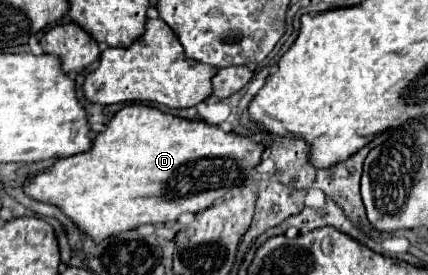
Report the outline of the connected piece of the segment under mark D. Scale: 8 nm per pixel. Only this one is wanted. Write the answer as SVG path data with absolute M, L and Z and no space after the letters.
M130 104L120 108L102 132L92 140L92 148L68 158L58 158L48 170L36 174L24 192L44 204L58 206L92 242L100 244L108 236L132 230L140 224L174 222L184 212L202 212L220 196L242 186L244 178L254 172L262 156L262 148L250 138L222 132L202 120L184 120L164 114L146 104Z

